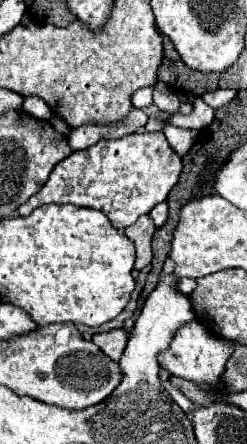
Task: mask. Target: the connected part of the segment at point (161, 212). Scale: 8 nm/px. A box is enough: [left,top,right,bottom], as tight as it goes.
[150,201,168,227]

